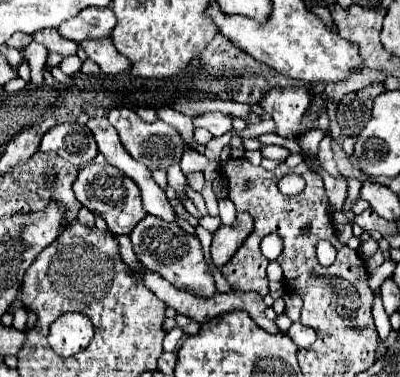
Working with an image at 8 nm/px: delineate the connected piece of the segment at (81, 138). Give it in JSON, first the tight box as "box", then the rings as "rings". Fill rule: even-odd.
{"box":[41,124,99,166],"rings":[[[59,124],[43,136],[41,152],[55,152],[75,166],[85,166],[97,156],[99,150],[87,126]]]}

